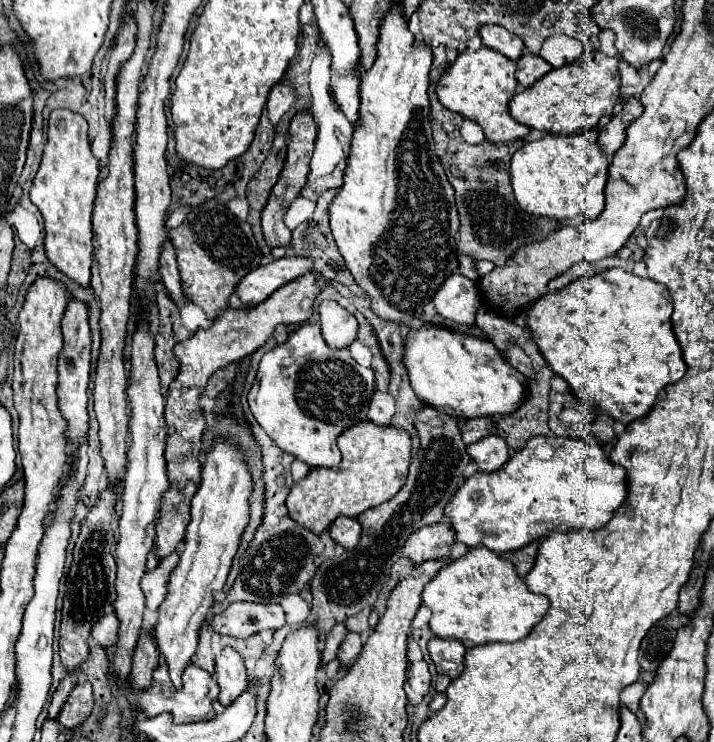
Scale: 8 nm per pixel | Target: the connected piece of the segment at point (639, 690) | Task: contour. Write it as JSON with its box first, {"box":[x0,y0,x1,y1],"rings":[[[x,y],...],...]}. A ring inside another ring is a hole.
{"box":[621,683,645,725],"rings":[[[633,683],[633,685],[629,685],[625,691],[623,691],[623,695],[621,695],[621,705],[625,705],[637,719],[639,719],[639,723],[641,725],[645,725],[645,719],[643,719],[643,713],[641,713],[641,709],[639,709],[639,699],[641,699],[641,695],[643,695],[643,691],[645,691],[645,683]]]}

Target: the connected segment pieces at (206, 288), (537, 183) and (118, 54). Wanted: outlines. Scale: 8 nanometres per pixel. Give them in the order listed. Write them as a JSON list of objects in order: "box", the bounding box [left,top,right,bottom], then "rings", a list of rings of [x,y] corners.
[{"box":[169,201,261,321],"rings":[[[203,201],[193,207],[185,221],[171,229],[169,239],[177,253],[183,295],[191,303],[199,305],[211,321],[227,307],[227,299],[235,291],[235,285],[261,263],[261,251],[253,239],[249,223],[239,221],[223,203],[217,201]]]},{"box":[511,133,609,221],"rings":[[[587,133],[575,135],[547,135],[535,143],[527,143],[515,151],[511,159],[511,183],[515,191],[515,201],[521,209],[533,215],[555,217],[561,221],[591,221],[595,219],[605,205],[605,183],[607,183],[609,159],[597,141],[589,141]]]},{"box":[105,13,137,123],"rings":[[[129,13],[127,15],[127,25],[121,31],[119,41],[117,41],[117,47],[111,53],[109,69],[107,69],[107,75],[105,75],[105,91],[107,91],[107,95],[105,95],[105,115],[107,115],[107,121],[109,123],[113,121],[113,115],[115,115],[115,105],[113,105],[113,99],[115,99],[115,77],[117,77],[117,71],[119,71],[121,63],[135,49],[135,31],[137,31],[135,19],[133,19],[133,13]]]}]

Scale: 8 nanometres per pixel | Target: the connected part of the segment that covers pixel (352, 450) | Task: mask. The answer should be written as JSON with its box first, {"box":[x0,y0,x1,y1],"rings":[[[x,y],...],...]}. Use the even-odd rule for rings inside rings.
{"box":[287,421,411,531],"rings":[[[361,421],[337,437],[341,449],[341,463],[335,469],[311,469],[305,479],[293,485],[287,497],[289,517],[309,527],[311,531],[325,531],[339,515],[357,517],[363,511],[385,503],[407,481],[411,461],[411,435],[393,425],[375,425]]]}

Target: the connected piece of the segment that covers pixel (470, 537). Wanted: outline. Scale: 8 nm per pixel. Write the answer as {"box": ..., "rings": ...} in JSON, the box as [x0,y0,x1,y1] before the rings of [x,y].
{"box":[445,433,625,553],"rings":[[[585,433],[583,439],[551,435],[529,439],[529,443],[521,451],[517,451],[499,471],[475,473],[473,477],[469,477],[447,503],[445,515],[451,519],[451,525],[457,533],[457,541],[465,543],[467,547],[485,545],[495,553],[505,553],[517,551],[535,539],[547,537],[553,527],[563,533],[575,529],[595,531],[615,515],[615,511],[625,503],[625,497],[625,469],[607,457],[603,445],[595,439],[593,433]]]}

